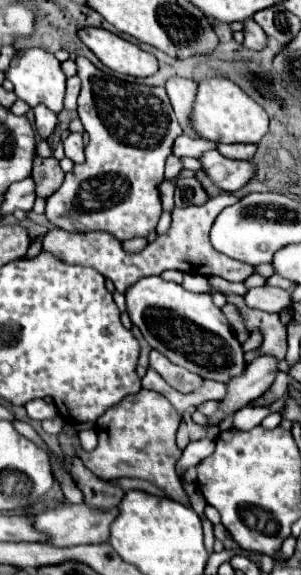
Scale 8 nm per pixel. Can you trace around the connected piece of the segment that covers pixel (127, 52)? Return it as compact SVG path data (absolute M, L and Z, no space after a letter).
M81 28L79 40L111 70L129 76L153 76L157 72L157 58L143 52L139 46L111 34L105 28Z

